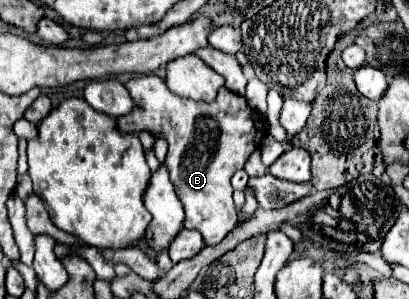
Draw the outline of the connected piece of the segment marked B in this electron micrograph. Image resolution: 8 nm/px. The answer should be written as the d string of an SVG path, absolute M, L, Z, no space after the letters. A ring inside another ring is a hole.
M155 74L135 76L125 82L125 88L133 98L133 110L115 118L117 130L123 134L151 132L155 138L167 140L167 170L177 198L185 208L183 226L199 230L205 244L219 244L237 220L231 176L243 168L245 160L261 144L265 136L265 118L255 110L249 110L245 98L225 86L211 104L173 94L165 80ZM201 116L213 116L213 128L201 132L201 124L197 124ZM259 126L263 126L263 134Z

